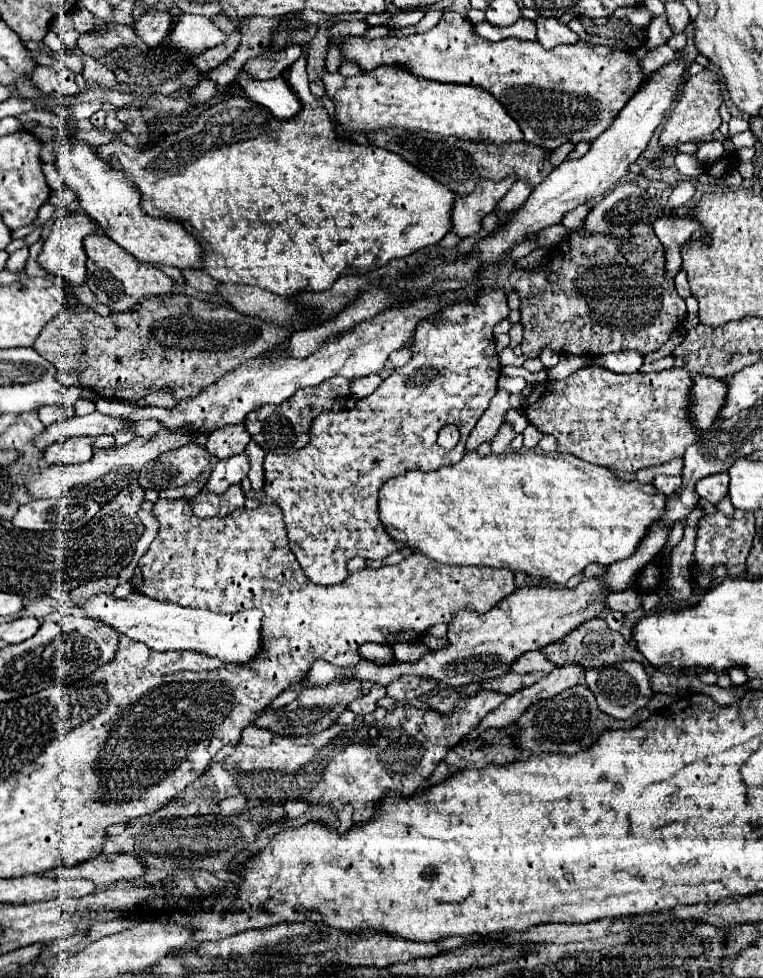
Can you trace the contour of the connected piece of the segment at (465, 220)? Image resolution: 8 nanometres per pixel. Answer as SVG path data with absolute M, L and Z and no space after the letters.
M514 177L502 179L498 183L482 179L482 183L476 183L470 195L458 197L452 213L452 231L460 237L470 237L478 233L482 227L482 219L494 209L496 201L500 201L506 195L514 181Z

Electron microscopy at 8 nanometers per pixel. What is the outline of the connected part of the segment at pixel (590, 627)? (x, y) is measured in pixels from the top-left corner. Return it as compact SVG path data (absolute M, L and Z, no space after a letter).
M590 619L590 621L582 623L580 627L576 627L564 639L562 655L556 653L556 647L558 647L558 643L554 641L554 643L550 643L548 647L544 647L540 651L546 655L548 661L552 661L558 667L562 667L562 665L582 665L584 669L590 669L590 667L604 667L604 665L620 663L620 661L640 661L640 663L644 663L644 657L636 651L636 647L630 641L626 641L622 633L608 629L606 623L604 623L604 619Z

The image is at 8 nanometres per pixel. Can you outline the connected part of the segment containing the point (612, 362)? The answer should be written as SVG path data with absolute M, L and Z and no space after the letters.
M620 351L620 353L598 355L592 359L592 363L598 363L600 367L614 373L636 373L642 367L644 357L638 355L636 351Z

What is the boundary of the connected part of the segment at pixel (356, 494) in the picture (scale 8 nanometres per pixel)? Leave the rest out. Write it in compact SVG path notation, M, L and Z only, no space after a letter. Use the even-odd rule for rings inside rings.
M482 289L476 303L454 303L436 317L432 315L416 327L414 343L410 345L412 361L382 379L372 395L356 401L356 407L352 409L320 413L310 427L310 443L302 447L302 451L290 455L266 453L262 491L282 509L290 549L312 583L342 583L346 577L346 561L352 557L384 559L390 553L400 551L398 543L386 535L386 529L378 519L378 491L388 479L400 477L406 471L436 471L438 467L454 465L464 457L466 439L496 393L500 361L492 329L498 321L506 319L508 313L504 289ZM450 423L460 429L460 441L452 451L446 451L436 443L436 437L438 431Z

